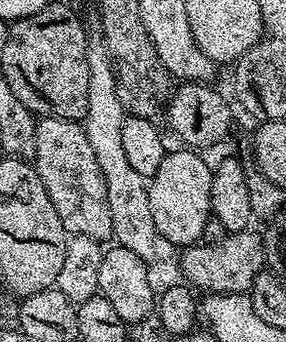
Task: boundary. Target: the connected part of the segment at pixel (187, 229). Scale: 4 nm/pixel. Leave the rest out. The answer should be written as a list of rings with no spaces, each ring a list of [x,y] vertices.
[[[194,149],[167,150],[160,169],[149,176],[148,201],[151,202],[152,220],[157,234],[175,243],[178,249],[197,244],[206,231],[206,222],[211,222],[210,194],[212,193],[212,167],[201,159]]]

